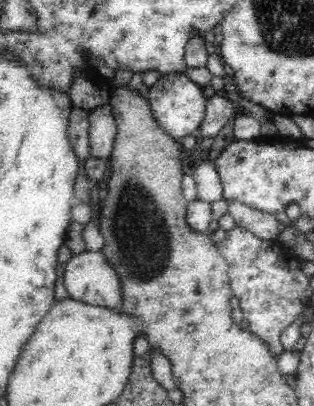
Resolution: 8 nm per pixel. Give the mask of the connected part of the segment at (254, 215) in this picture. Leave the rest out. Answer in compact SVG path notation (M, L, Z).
M228 202L228 214L234 216L238 228L252 232L256 238L262 238L264 242L274 242L282 234L278 230L280 222L268 212L254 210L240 202Z

